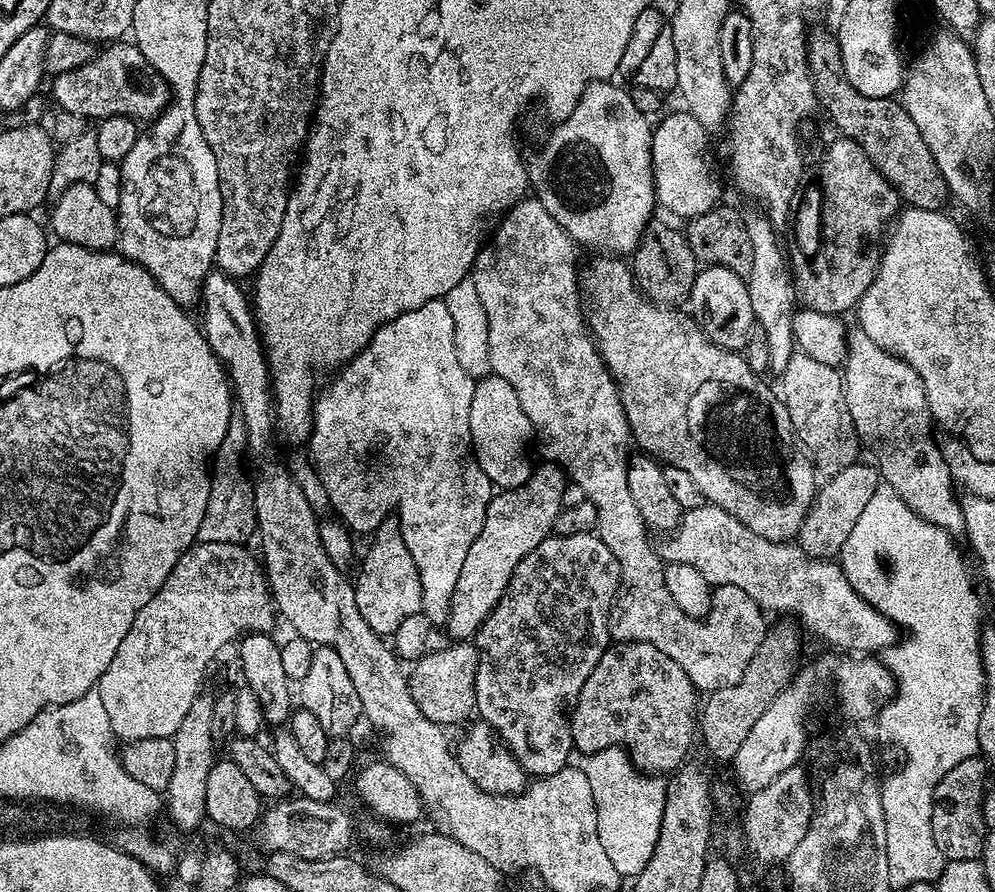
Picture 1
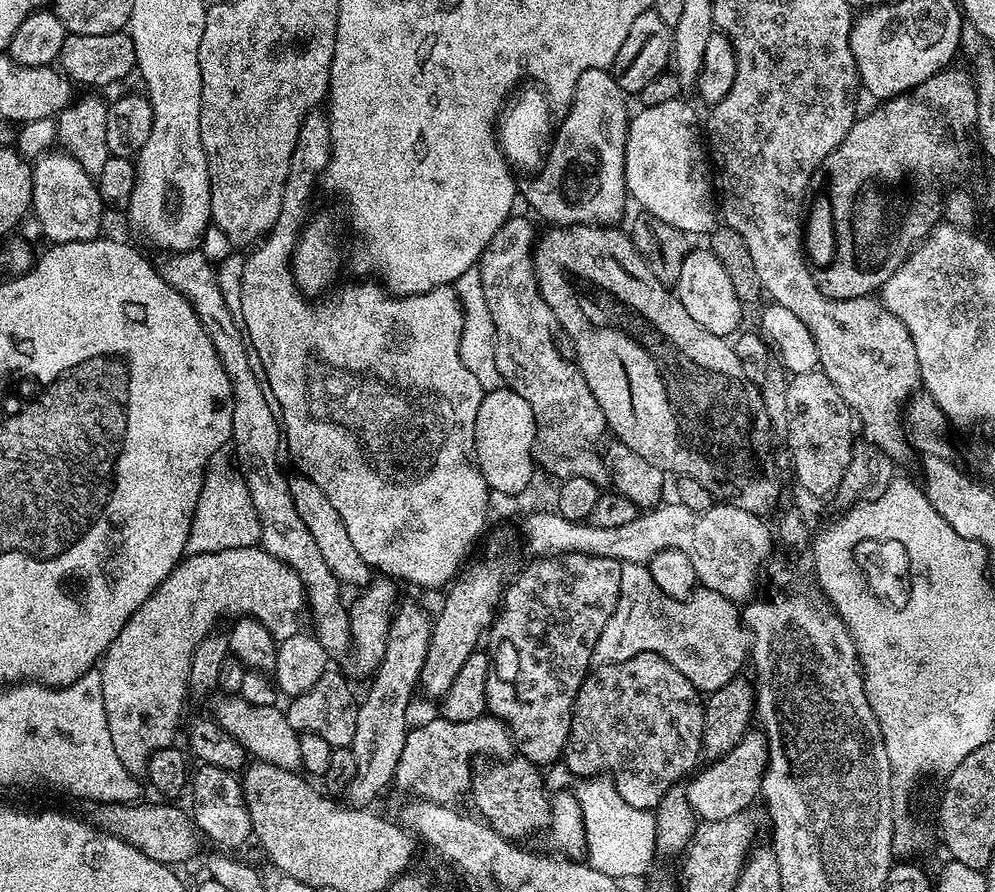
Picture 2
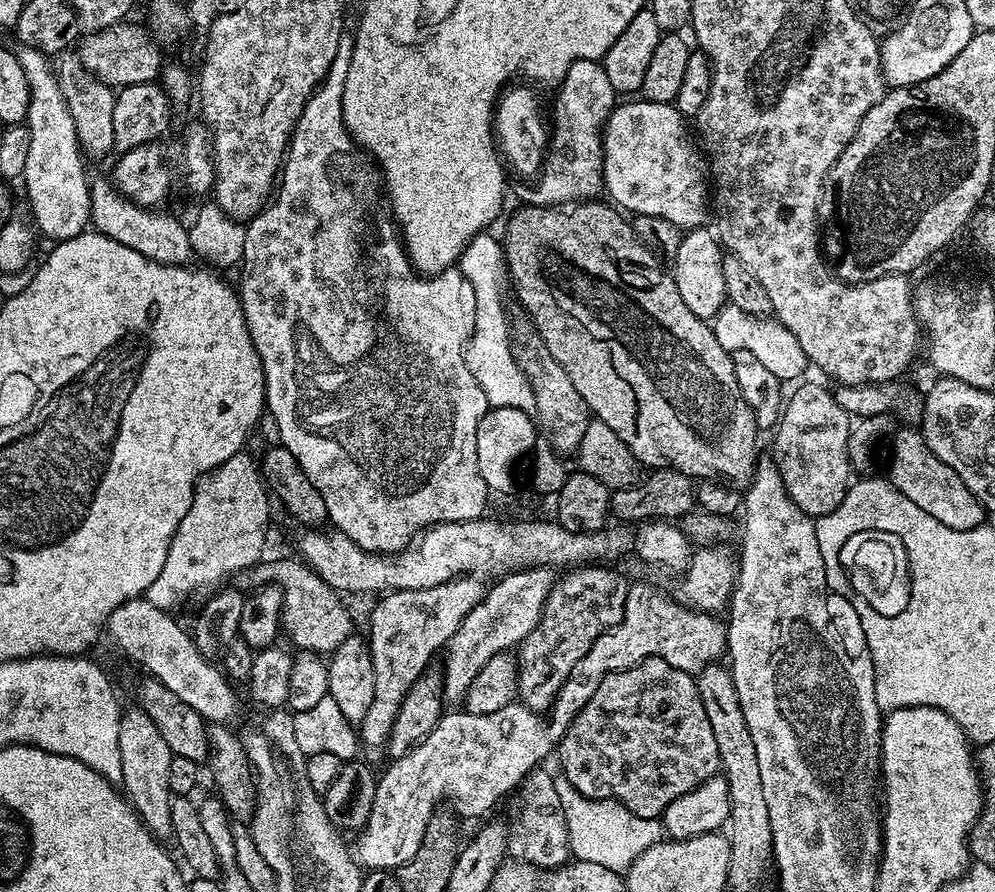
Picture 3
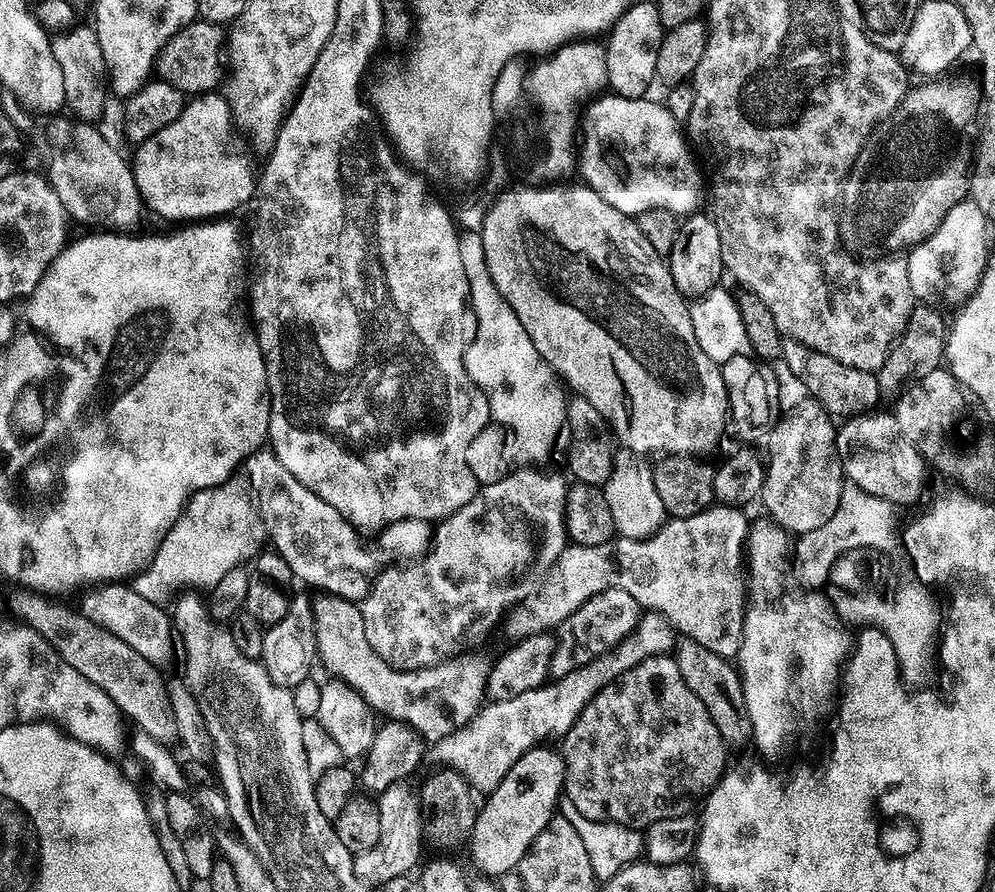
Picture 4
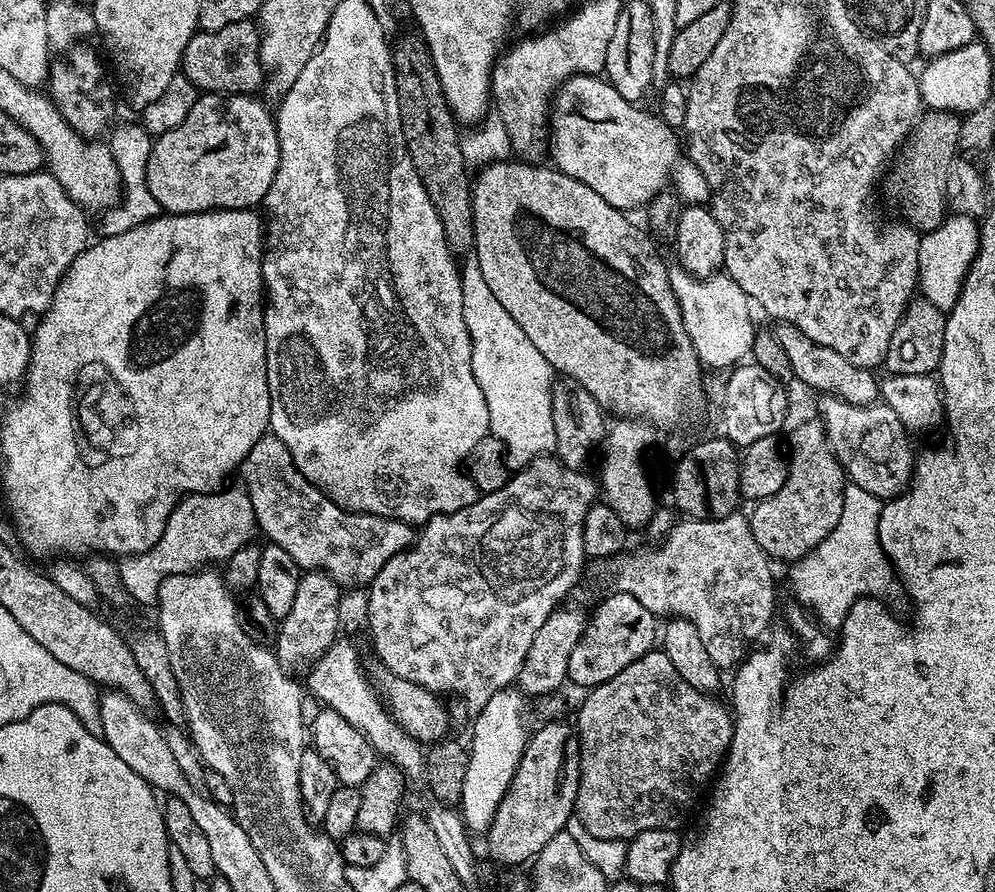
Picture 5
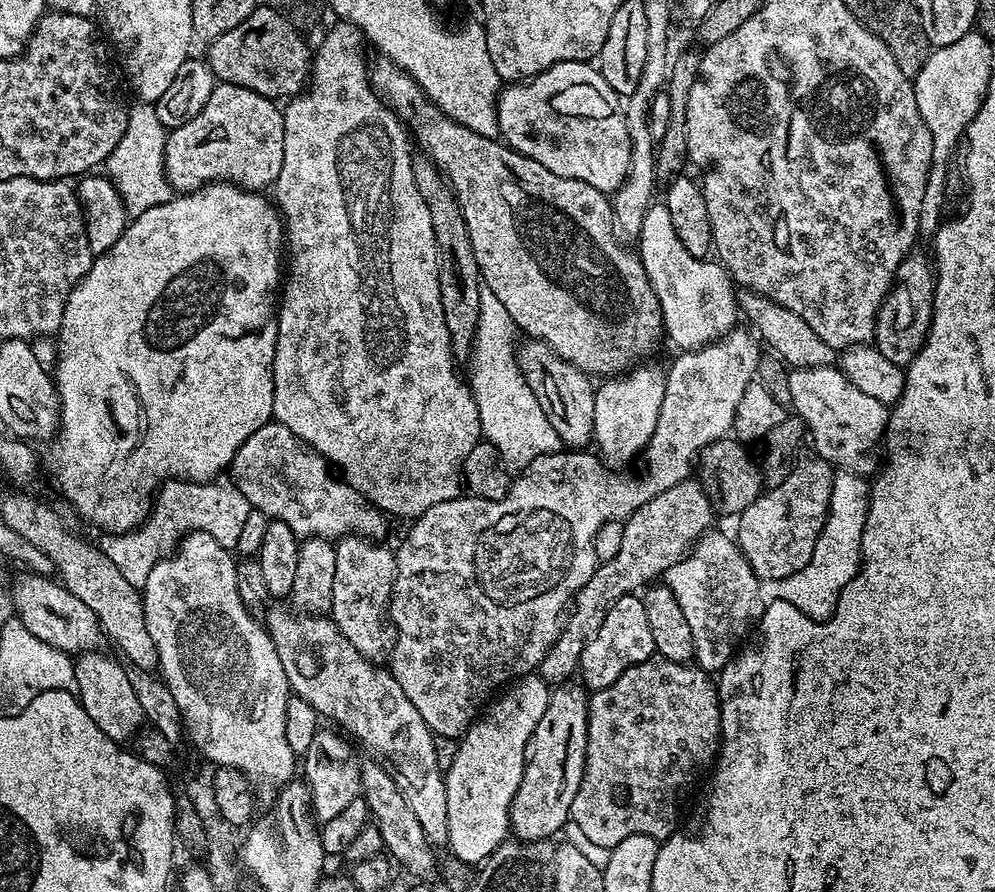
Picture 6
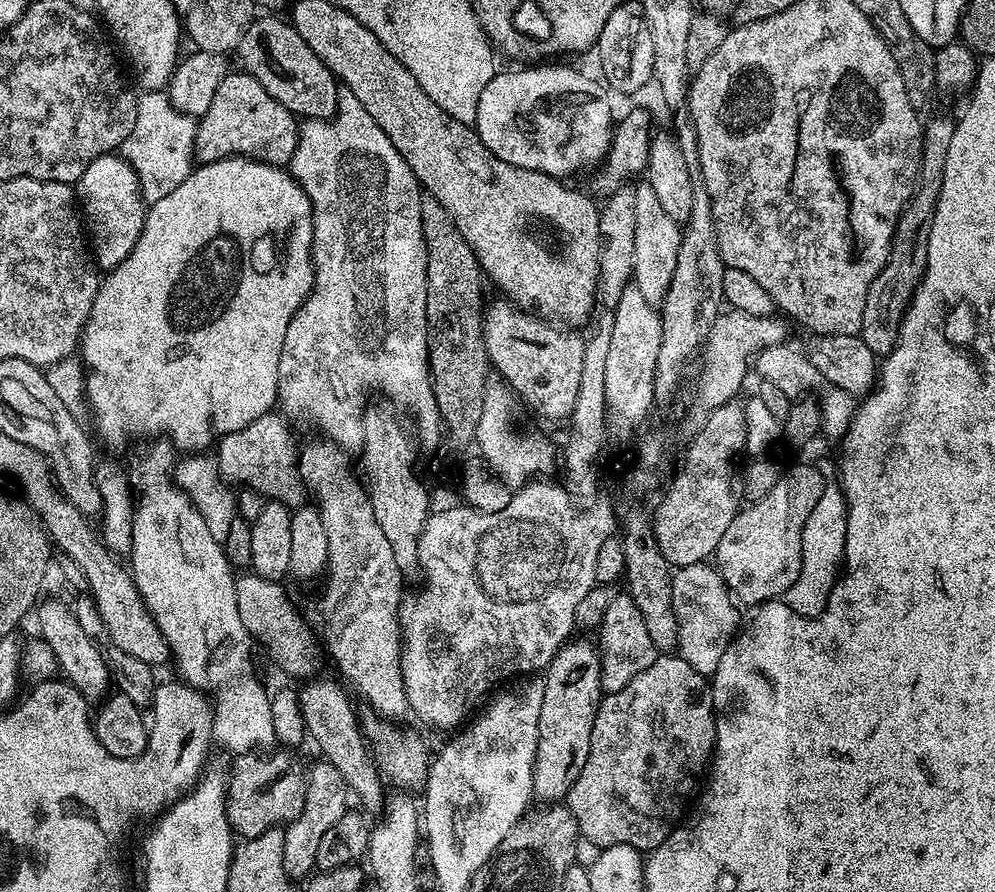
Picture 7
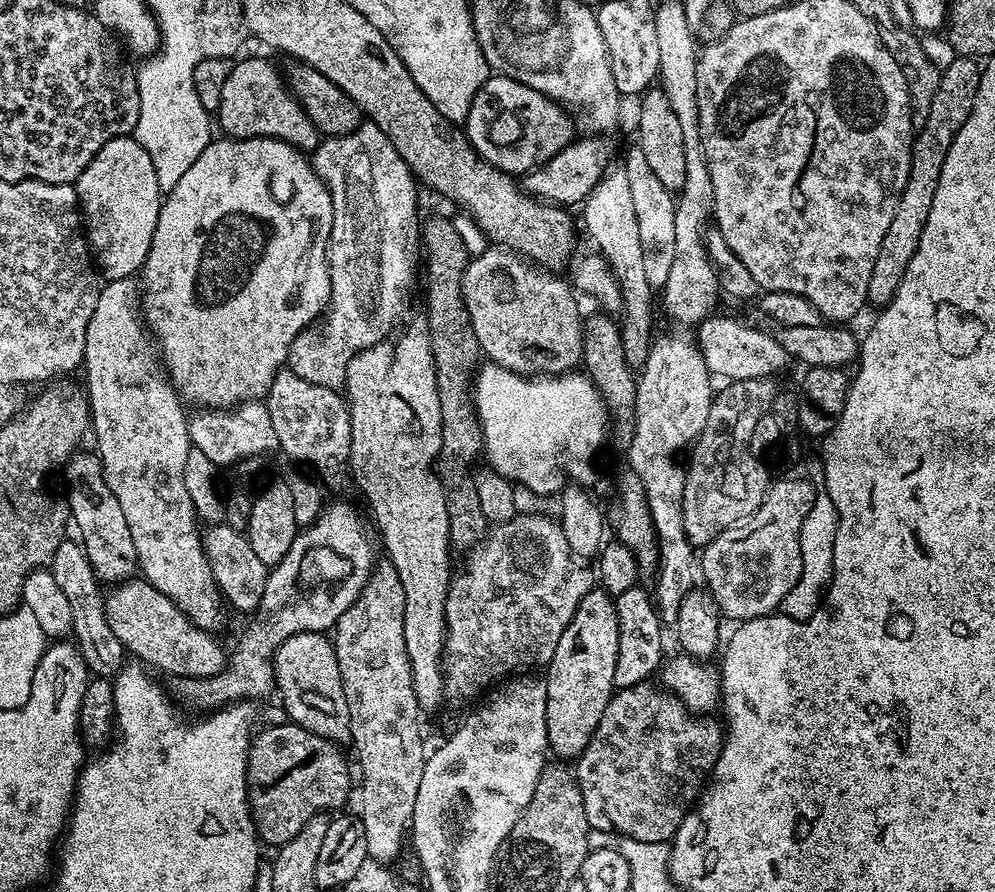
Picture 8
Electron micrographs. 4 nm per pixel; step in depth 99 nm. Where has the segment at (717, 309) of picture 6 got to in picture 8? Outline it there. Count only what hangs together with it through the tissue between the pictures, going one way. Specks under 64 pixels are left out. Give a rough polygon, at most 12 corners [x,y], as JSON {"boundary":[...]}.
{"boundary":[[639,146],[630,178],[646,282],[664,287],[674,261],[677,201]]}

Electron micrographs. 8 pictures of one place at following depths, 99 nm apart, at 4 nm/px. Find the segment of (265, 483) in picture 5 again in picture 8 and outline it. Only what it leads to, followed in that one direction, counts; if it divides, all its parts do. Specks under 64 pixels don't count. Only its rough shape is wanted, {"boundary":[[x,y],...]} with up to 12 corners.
{"boundary":[[267,403],[196,410],[192,447],[217,466],[280,443]]}

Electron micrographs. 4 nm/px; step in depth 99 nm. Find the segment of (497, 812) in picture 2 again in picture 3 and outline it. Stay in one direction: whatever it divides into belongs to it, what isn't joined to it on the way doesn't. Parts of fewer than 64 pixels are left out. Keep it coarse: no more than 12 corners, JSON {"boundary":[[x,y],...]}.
{"boundary":[[533,770],[518,789],[508,856],[541,870],[570,860],[556,781]]}

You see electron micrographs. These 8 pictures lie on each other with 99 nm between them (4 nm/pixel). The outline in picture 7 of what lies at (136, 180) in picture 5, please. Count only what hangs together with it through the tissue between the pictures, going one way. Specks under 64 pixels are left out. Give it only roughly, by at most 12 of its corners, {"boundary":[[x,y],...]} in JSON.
{"boundary":[[144,92],[118,152],[154,206],[192,173],[198,124]]}

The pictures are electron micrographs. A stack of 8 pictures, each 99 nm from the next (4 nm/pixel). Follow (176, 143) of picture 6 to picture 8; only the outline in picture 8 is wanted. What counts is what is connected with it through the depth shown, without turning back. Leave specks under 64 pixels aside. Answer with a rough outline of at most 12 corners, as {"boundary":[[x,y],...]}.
{"boundary":[[260,56],[233,63],[219,131],[305,154],[320,132]]}

